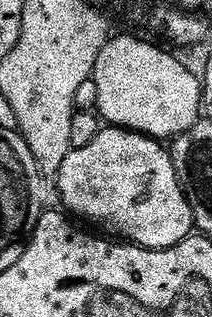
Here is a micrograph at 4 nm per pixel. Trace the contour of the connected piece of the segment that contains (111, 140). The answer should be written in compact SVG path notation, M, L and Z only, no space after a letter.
M113 125L99 130L97 137L88 141L84 149L71 149L68 157L64 157L56 182L58 195L62 198L61 206L71 216L79 215L90 223L99 223L104 230L115 231L118 234L115 236L139 247L147 247L149 251L175 247L180 241L190 238L195 230L194 214L178 183L169 150L159 140L139 135L137 131L127 131Z

